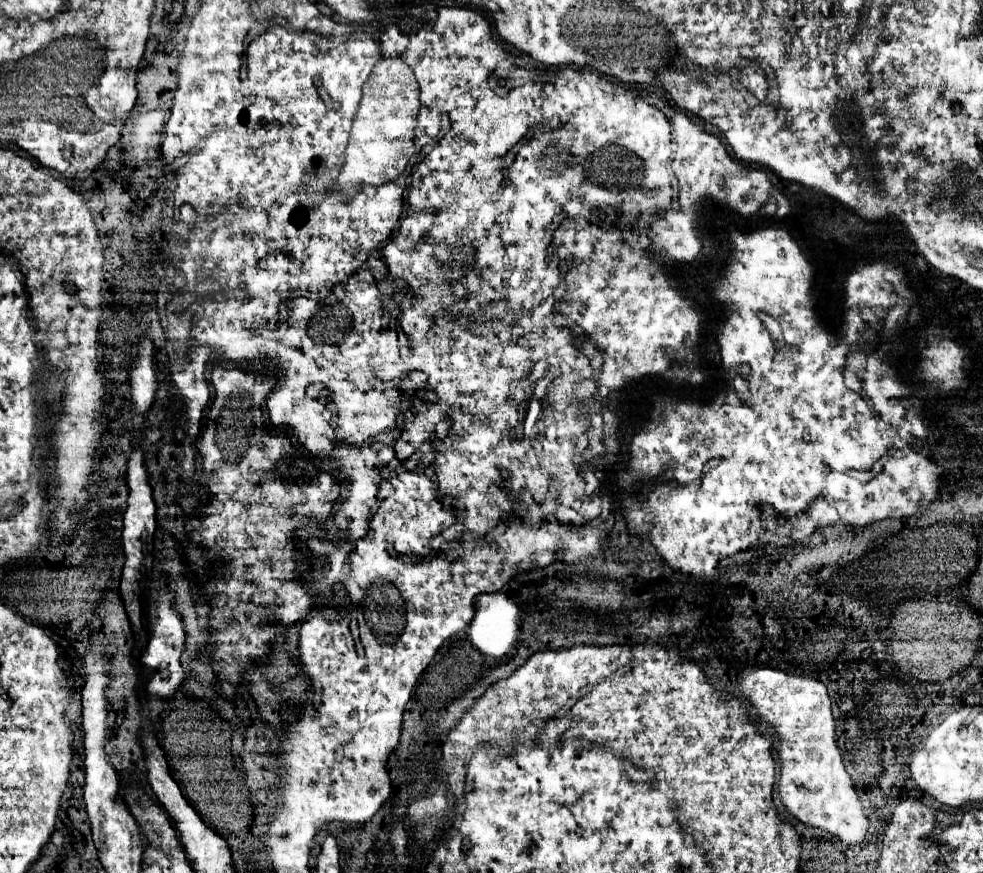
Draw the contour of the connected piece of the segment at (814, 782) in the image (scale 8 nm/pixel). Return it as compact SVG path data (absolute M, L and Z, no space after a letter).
M761 668L743 676L739 688L743 698L751 700L753 710L757 710L753 714L767 720L783 740L783 746L779 748L779 794L789 814L807 826L827 830L847 846L861 844L867 836L869 820L835 744L835 720L831 716L831 698L825 684L809 676Z

